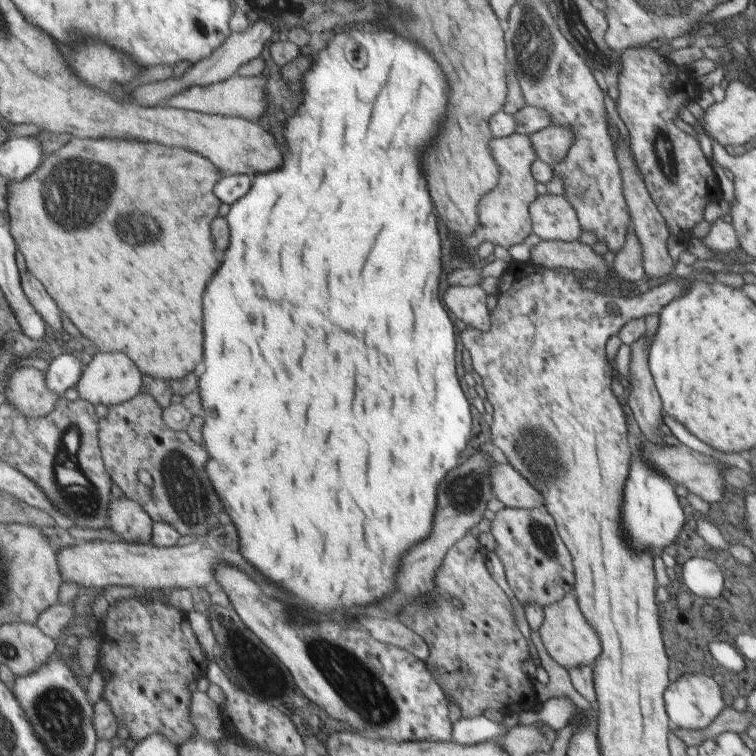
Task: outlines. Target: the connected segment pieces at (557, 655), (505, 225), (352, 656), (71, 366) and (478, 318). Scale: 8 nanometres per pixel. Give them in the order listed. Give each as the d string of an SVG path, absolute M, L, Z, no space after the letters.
M573 594L564 595L563 599L544 607L542 615L543 621L538 632L547 654L566 670L575 666L592 666L600 654L599 638L578 610Z
M512 133L510 136L491 139L491 156L493 156L495 158L495 162L499 164L499 172L502 174L499 175L499 180L498 183L495 184L495 188L479 200L478 222L477 226L473 230L473 234L459 238L459 244L457 244L457 246L459 246L459 250L457 250L457 254L461 257L465 256L465 259L467 259L467 256L474 257L479 244L481 244L481 242L485 242L485 240L487 240L487 242L491 242L494 246L498 245L502 248L508 249L513 246L513 244L522 243L523 240L525 240L525 238L533 232L533 226L531 225L528 216L528 209L537 199L538 195L535 191L536 181L534 180L533 173L530 170L531 166L534 164L534 160L537 159L537 156L535 156L535 148L531 148L531 146L533 146L533 144L531 144L531 138L527 134Z
M219 564L213 574L214 588L227 594L243 624L279 658L297 688L331 718L347 722L355 730L373 730L383 740L395 742L452 738L441 688L425 662L411 656L411 652L375 642L357 626L341 628L335 622L299 626L285 616L281 602L265 596L237 568Z
M75 353L55 355L54 360L48 366L47 384L55 394L63 397L63 394L74 388L77 390L77 384L83 375L83 364L76 358Z
M479 285L451 286L443 294L447 310L467 326L486 332L490 328L490 314L485 305L486 293Z

